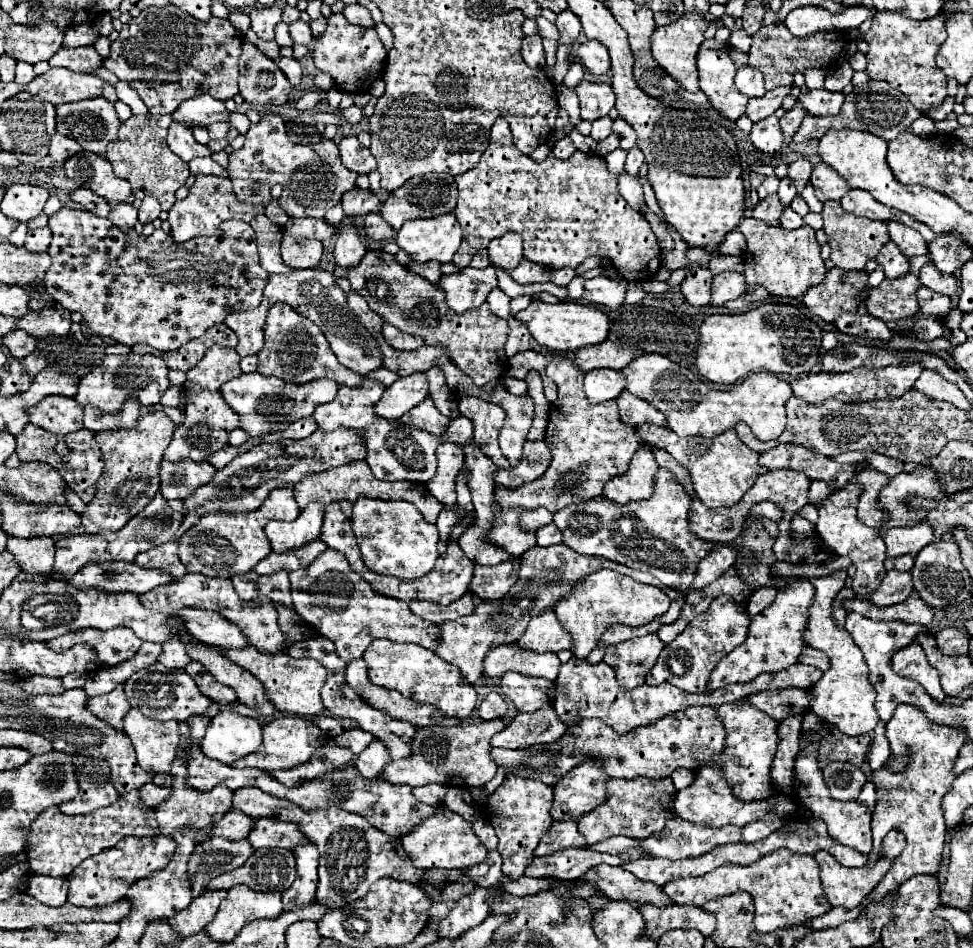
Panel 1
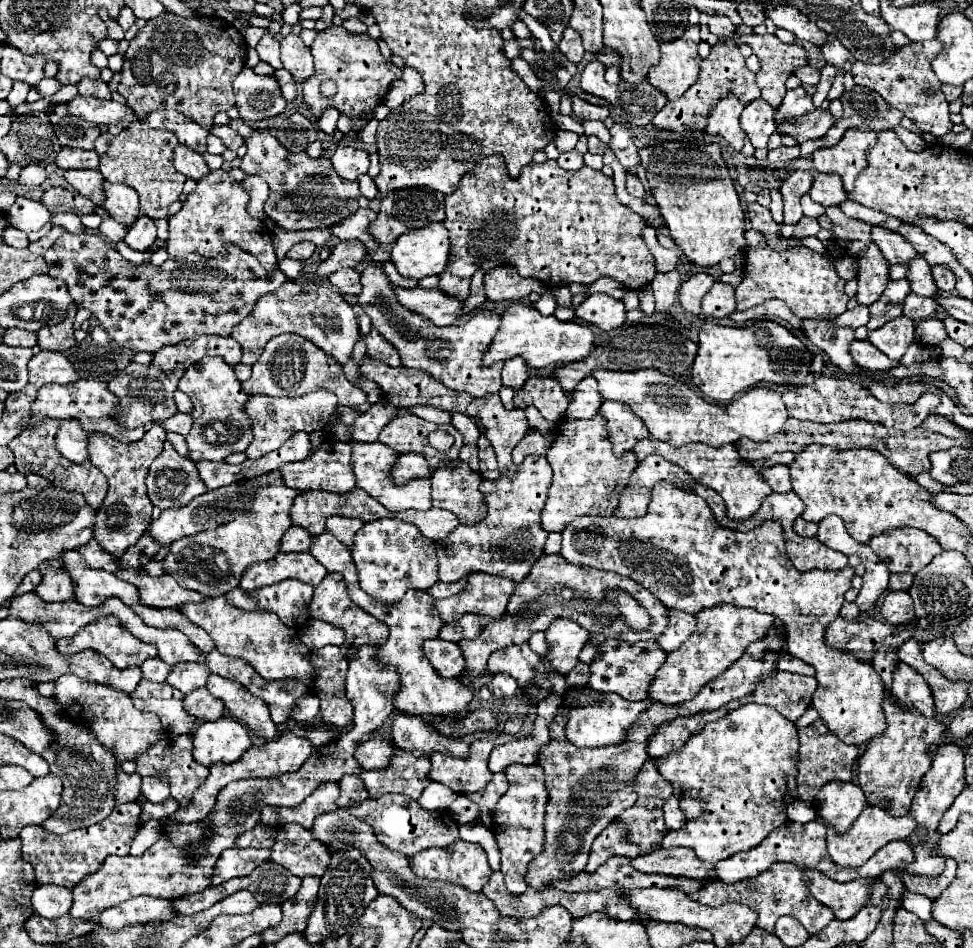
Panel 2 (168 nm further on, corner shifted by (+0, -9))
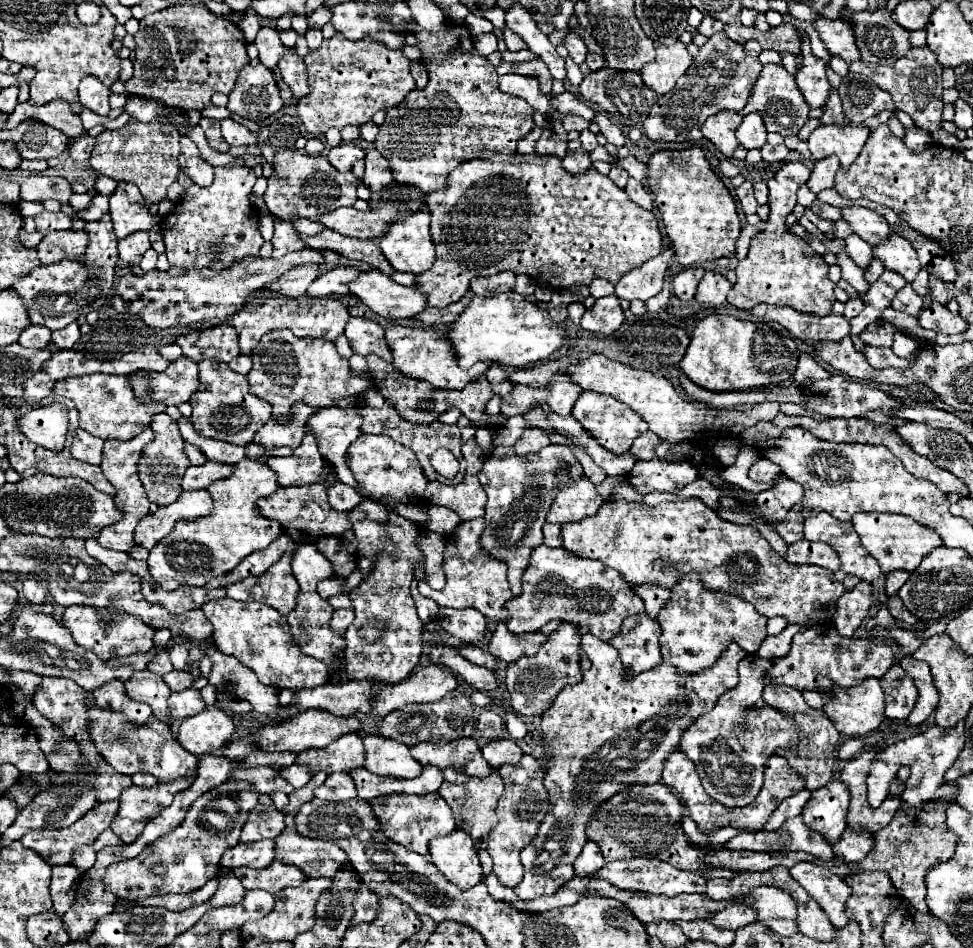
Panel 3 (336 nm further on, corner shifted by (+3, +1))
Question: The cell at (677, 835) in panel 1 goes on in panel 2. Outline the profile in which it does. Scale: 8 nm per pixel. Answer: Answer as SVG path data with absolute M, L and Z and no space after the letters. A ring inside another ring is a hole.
M743 704L715 722L707 722L679 750L657 760L659 772L673 784L680 799L699 796L707 802L705 816L689 820L679 830L669 830L659 850L683 846L691 848L699 860L715 864L761 844L779 824L785 824L785 808L797 798L797 756L795 724L771 706Z

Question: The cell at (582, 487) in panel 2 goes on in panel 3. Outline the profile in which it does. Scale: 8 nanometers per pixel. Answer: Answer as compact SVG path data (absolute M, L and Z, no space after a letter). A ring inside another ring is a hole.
M560 472L558 478L564 484L558 490L556 500L552 502L546 522L552 522L552 524L580 522L582 518L596 514L598 508L604 504L604 500L596 492L596 484L592 484L586 476L582 476L574 484L566 484L566 482L570 482L570 478L564 472Z

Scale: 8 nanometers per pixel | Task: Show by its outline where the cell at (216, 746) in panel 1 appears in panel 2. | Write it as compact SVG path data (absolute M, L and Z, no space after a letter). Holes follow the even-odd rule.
M235 718L203 722L193 732L193 758L203 766L217 762L231 764L239 760L247 748L251 748L251 734Z

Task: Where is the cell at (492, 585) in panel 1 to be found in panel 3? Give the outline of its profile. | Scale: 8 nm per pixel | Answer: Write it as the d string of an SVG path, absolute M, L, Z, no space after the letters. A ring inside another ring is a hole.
M484 518L460 522L456 526L453 539L446 540L444 548L444 574L446 574L446 586L442 590L434 590L426 584L420 584L420 592L426 598L432 598L438 606L448 608L476 608L486 618L494 622L506 622L510 618L506 610L506 602L512 600L512 592L506 580L506 562L500 562L492 554L480 547L479 538L484 532Z

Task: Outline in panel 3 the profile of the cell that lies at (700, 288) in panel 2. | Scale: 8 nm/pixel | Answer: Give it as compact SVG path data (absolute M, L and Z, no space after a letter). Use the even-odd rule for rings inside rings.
M686 268L672 278L672 292L680 300L692 300L698 288L698 282L704 276L704 268Z

